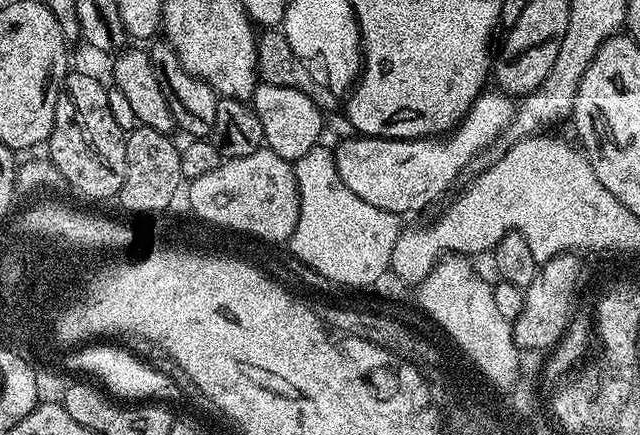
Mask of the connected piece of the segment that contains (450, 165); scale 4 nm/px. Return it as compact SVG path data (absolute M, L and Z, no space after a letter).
M486 90L474 99L465 118L455 128L437 138L389 140L379 136L354 135L333 149L340 182L344 182L356 198L364 198L368 206L376 206L376 210L399 214L422 212L453 186L454 179L489 144L497 145L499 136L512 122L515 111L515 101L505 92Z

